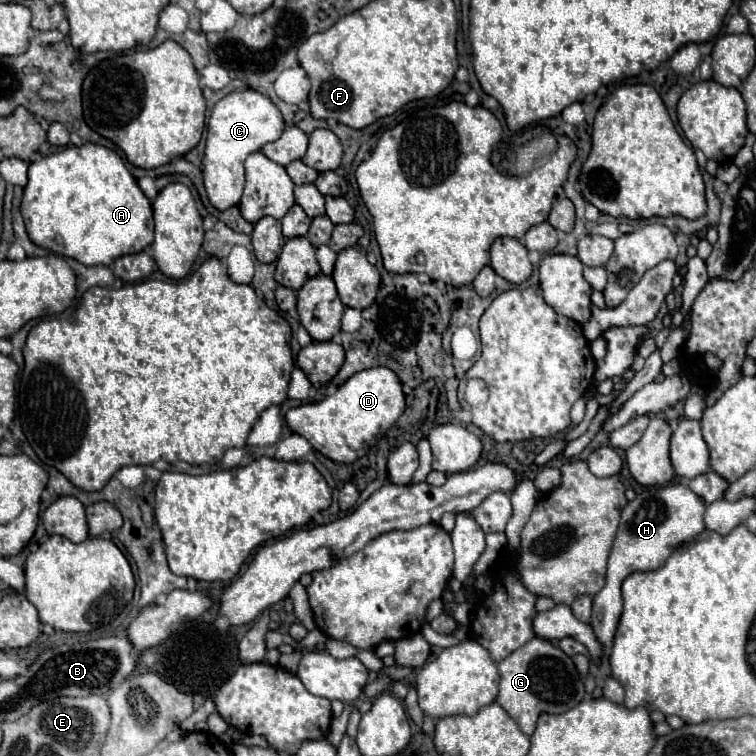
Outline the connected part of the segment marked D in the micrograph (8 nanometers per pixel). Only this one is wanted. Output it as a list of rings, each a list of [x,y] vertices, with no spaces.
[[[376,366],[354,374],[338,388],[336,394],[326,396],[322,402],[310,402],[288,410],[286,424],[330,460],[350,464],[364,456],[402,416],[402,412],[404,392],[398,376],[386,366]]]

